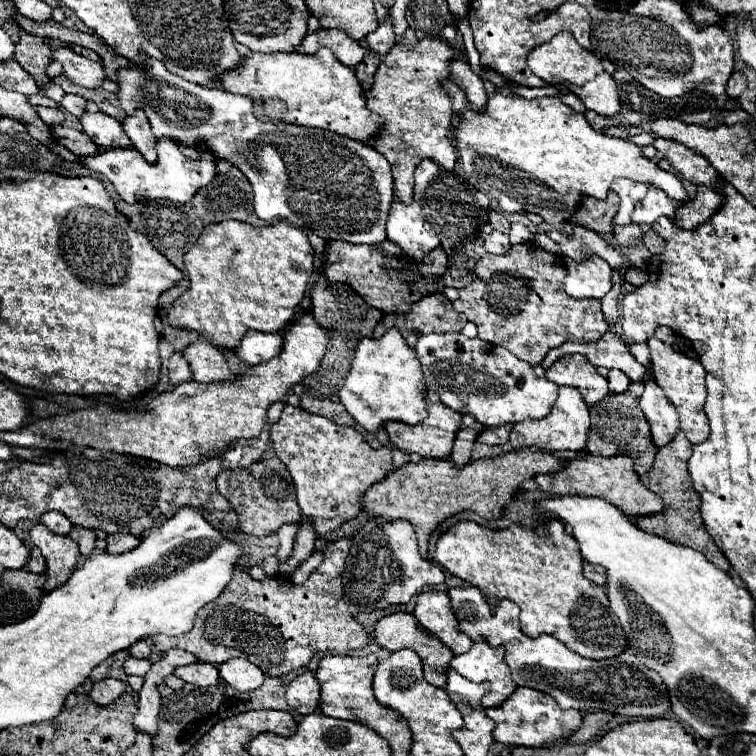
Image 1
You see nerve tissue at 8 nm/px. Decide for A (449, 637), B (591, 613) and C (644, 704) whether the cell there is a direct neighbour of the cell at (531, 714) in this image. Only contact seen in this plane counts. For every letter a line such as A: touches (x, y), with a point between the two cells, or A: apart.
A: apart
B: apart
C: touches (551, 697)

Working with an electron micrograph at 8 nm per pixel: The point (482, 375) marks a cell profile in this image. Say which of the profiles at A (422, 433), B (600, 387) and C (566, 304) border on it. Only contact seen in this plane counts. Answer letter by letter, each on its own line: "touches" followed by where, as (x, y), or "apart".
A: touches (443, 403)
B: touches (552, 381)
C: touches (515, 355)

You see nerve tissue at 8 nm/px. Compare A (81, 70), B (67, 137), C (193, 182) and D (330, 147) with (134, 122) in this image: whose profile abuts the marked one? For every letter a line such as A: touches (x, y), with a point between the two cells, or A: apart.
A: apart
B: apart
C: touches (144, 157)
D: touches (148, 120)

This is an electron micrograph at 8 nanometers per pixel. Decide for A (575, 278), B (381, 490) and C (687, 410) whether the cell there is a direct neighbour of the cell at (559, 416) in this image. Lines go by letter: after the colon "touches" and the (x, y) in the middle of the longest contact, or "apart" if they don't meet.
A: apart
B: touches (536, 448)
C: apart

